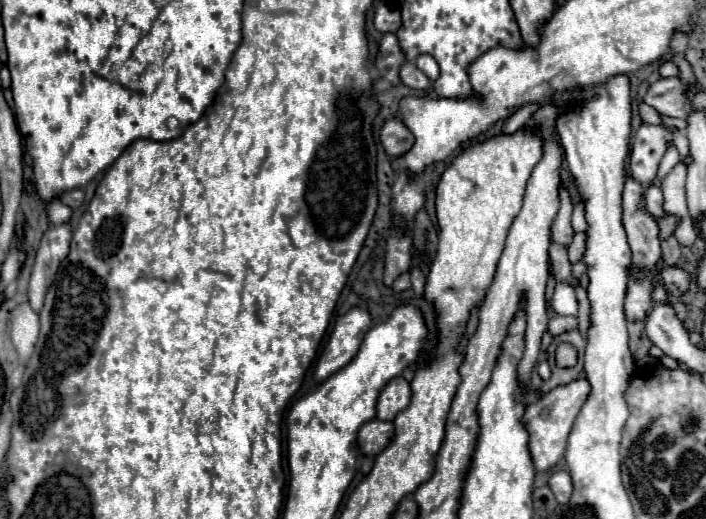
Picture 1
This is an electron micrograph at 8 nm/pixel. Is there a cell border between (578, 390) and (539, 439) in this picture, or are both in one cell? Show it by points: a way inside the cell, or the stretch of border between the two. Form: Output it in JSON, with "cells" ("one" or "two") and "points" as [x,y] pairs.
{"cells":"one","points":[[555,413]]}

